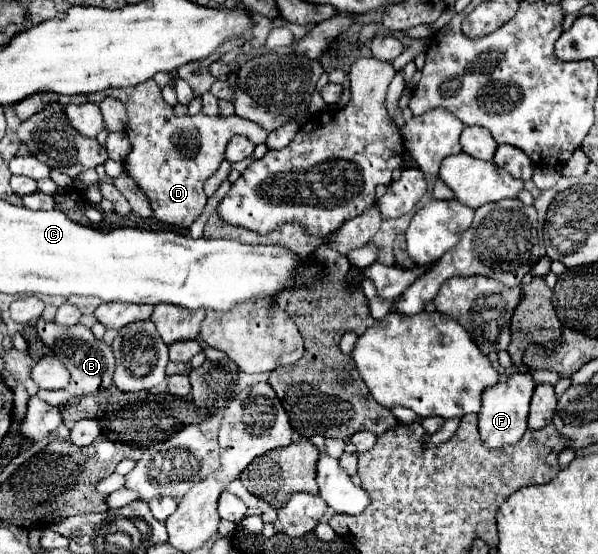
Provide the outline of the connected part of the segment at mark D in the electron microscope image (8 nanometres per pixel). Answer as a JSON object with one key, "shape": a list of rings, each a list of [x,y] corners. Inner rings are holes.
{"shape":[[[153,79],[143,82],[141,86],[129,86],[129,90],[103,90],[89,94],[87,102],[99,104],[107,96],[123,102],[129,116],[125,132],[131,142],[131,152],[125,158],[123,168],[149,198],[153,216],[163,224],[189,228],[201,216],[207,204],[203,184],[225,160],[225,148],[231,136],[239,132],[255,144],[263,144],[267,138],[263,128],[235,114],[227,118],[205,114],[175,116],[173,106],[163,100],[161,90]]]}

